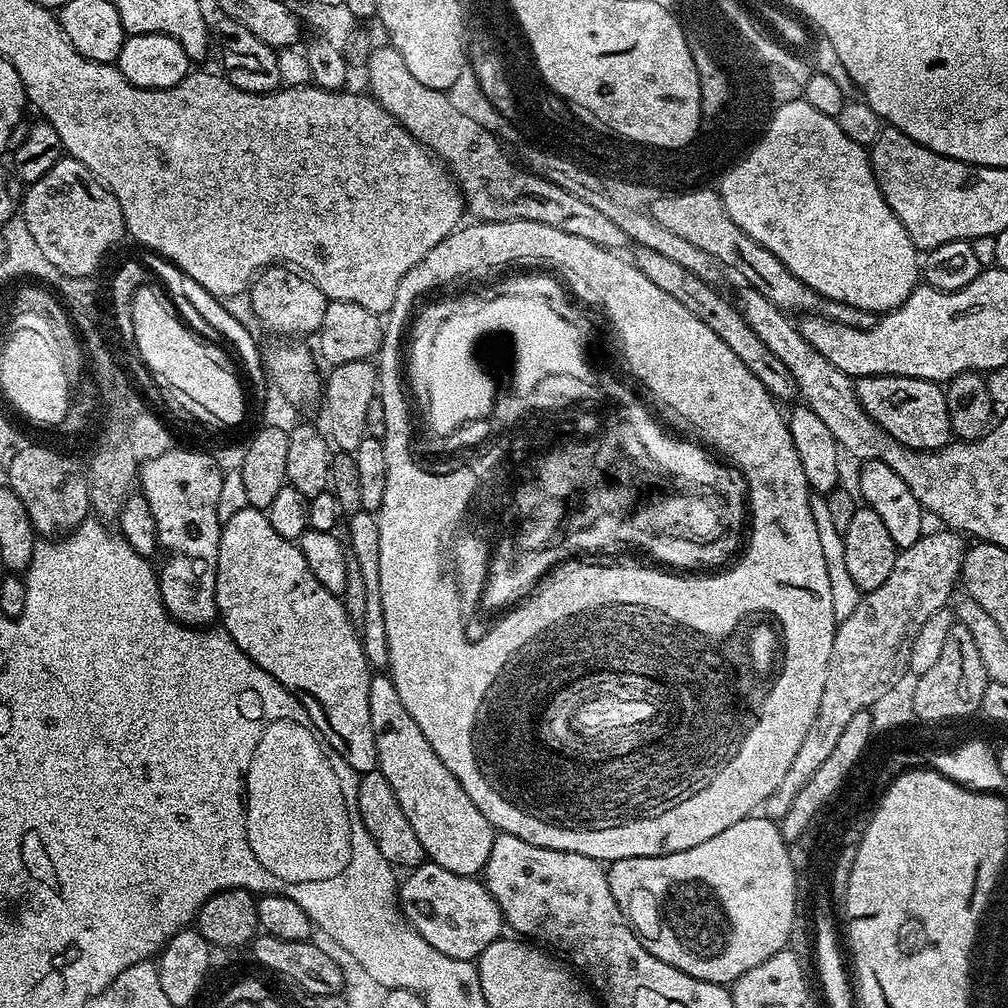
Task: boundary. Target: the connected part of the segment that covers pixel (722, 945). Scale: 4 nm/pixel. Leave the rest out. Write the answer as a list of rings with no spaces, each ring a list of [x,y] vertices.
[[[753,814],[734,822],[734,826],[726,826],[722,834],[699,846],[690,846],[690,850],[611,861],[606,868],[610,894],[614,894],[614,902],[618,902],[632,931],[654,958],[699,980],[728,986],[771,955],[789,947],[798,921],[797,875],[790,862],[789,849],[782,842],[777,821]]]

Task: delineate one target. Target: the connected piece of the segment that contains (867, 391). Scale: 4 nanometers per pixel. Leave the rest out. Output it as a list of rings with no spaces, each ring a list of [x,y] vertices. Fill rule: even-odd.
[[[861,376],[855,386],[862,410],[902,446],[932,452],[953,439],[944,388],[937,381],[909,376]]]

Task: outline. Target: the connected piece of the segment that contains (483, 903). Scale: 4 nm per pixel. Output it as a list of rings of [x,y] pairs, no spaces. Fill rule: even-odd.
[[[431,862],[411,869],[405,876],[408,877],[403,877],[398,888],[400,910],[412,929],[422,934],[434,950],[442,950],[450,958],[475,961],[490,942],[501,939],[500,931],[506,928],[504,915],[479,879],[442,870],[442,866]]]

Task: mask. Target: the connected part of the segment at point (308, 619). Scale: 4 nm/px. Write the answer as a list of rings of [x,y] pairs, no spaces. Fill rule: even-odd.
[[[246,507],[238,510],[234,518],[223,521],[220,529],[220,541],[218,542],[218,574],[216,575],[216,610],[218,620],[223,631],[228,633],[229,638],[241,648],[256,665],[261,666],[268,674],[275,678],[285,689],[296,695],[302,696],[303,705],[310,714],[312,724],[320,733],[325,745],[342,756],[347,764],[358,774],[377,771],[376,763],[376,743],[374,742],[374,730],[372,729],[372,719],[370,718],[369,706],[369,682],[372,677],[372,669],[365,658],[365,652],[361,648],[359,633],[356,626],[348,616],[344,608],[343,601],[326,590],[318,578],[310,571],[310,566],[306,566],[306,558],[300,553],[299,543],[282,538],[282,534],[277,534],[274,526],[270,526],[267,515],[259,508]]]

